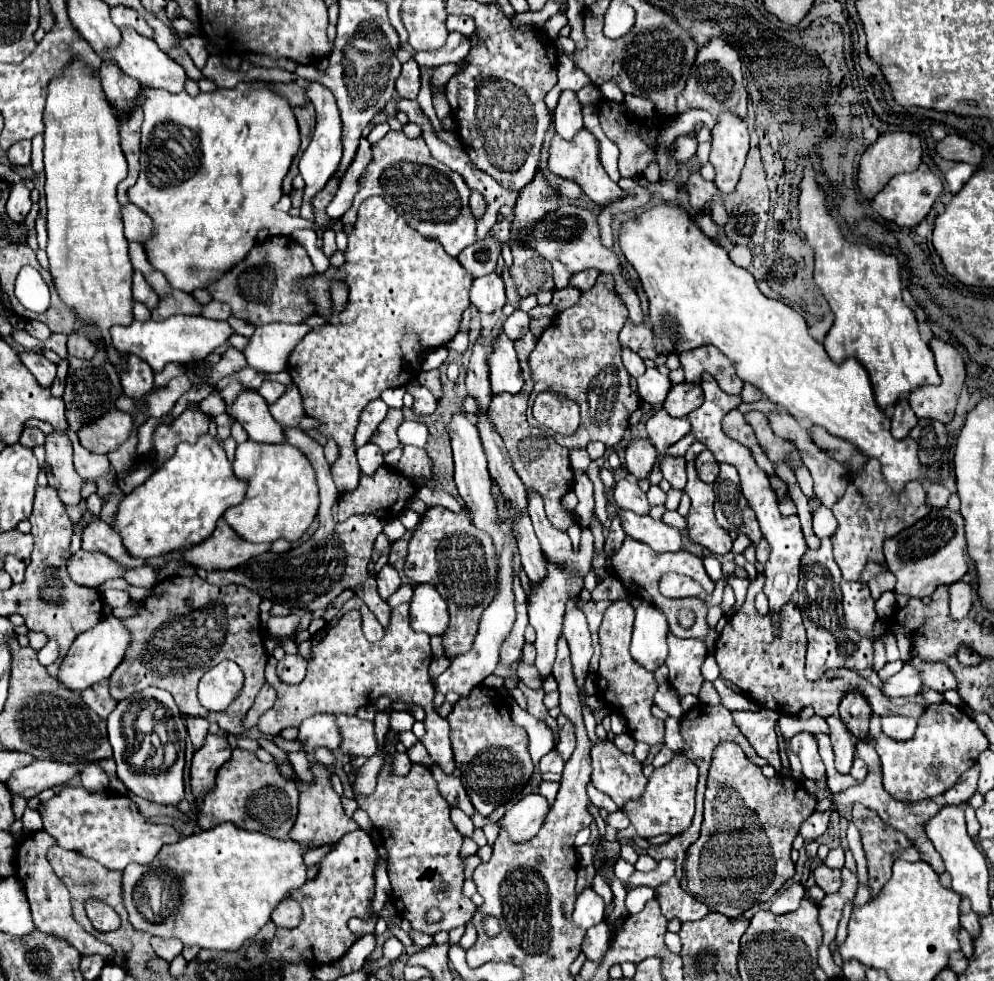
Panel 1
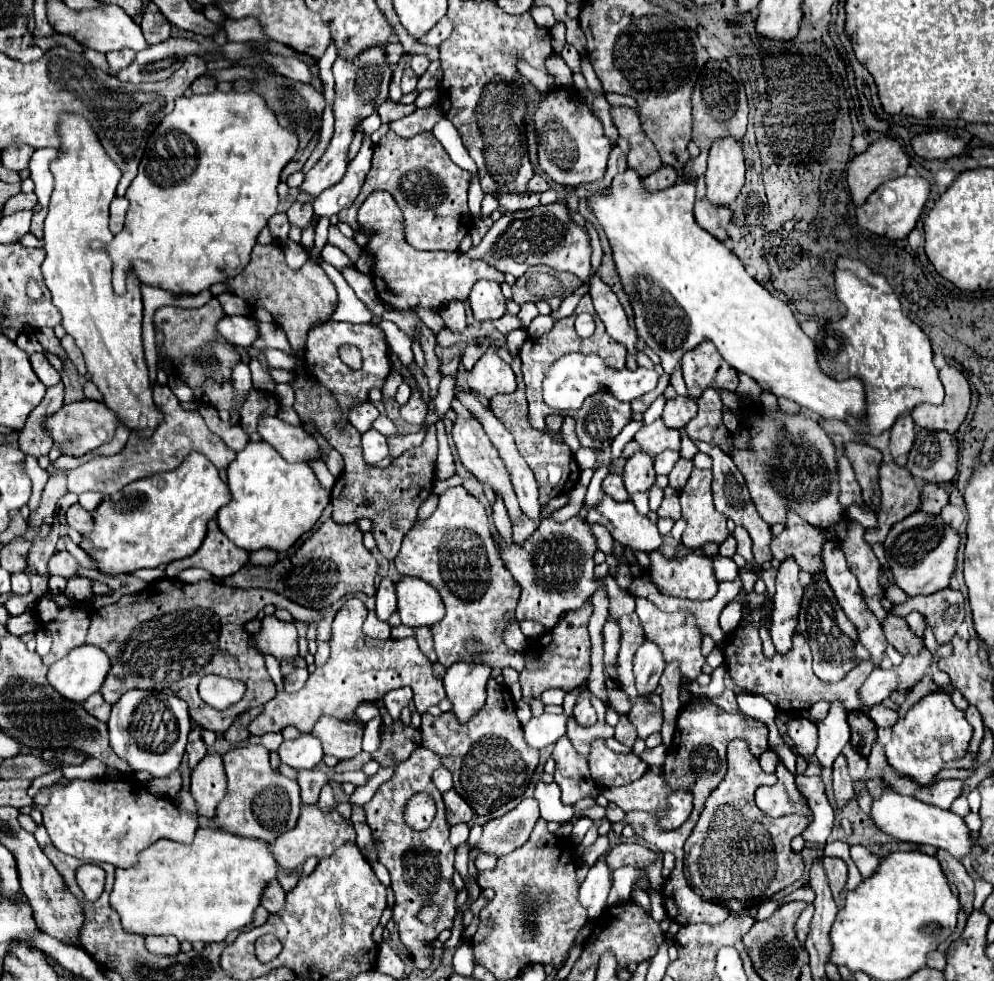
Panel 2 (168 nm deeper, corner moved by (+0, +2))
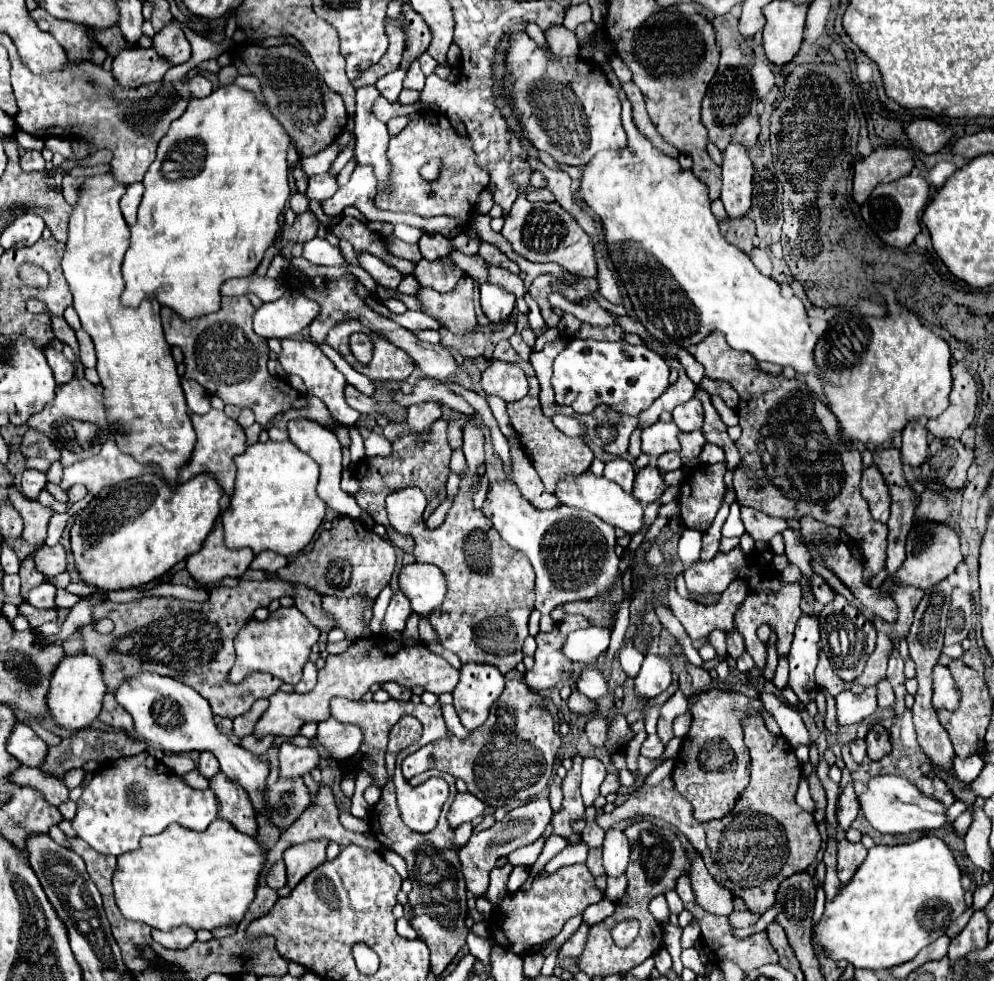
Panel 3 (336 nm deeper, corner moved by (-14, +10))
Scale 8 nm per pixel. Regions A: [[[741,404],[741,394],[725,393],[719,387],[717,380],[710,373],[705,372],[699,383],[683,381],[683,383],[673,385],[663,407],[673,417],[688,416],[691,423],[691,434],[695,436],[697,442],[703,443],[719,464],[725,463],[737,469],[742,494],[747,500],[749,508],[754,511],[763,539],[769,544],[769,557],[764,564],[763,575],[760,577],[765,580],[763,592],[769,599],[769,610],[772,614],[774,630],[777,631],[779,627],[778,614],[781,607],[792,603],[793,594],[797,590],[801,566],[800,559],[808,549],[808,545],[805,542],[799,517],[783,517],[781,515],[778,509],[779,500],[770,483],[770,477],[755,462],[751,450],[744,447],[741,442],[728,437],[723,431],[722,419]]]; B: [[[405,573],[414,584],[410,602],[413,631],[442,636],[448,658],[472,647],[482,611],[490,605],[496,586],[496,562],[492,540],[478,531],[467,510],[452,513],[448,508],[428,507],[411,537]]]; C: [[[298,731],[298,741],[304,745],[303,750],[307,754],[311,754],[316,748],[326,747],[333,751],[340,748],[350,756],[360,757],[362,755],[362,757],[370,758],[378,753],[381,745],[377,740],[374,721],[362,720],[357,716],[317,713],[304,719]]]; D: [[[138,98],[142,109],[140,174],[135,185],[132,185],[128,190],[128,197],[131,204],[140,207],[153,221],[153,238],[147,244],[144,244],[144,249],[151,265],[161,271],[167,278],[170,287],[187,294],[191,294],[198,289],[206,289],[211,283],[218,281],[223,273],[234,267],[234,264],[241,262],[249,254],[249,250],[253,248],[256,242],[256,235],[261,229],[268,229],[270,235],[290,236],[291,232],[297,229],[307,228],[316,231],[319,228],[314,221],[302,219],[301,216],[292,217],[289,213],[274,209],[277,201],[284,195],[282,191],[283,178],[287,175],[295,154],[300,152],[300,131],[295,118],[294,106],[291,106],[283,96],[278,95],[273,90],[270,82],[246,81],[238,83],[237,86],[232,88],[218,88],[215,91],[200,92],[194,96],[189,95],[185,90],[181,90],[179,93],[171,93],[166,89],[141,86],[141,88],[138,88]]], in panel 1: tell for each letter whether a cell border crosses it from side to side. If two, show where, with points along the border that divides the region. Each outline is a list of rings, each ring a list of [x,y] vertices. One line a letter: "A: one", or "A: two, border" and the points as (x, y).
A: two, border (700, 382), (703, 400), (688, 415)
B: two, border (414, 584), (430, 584), (446, 603), (449, 621), (443, 635)
C: two, border (336, 716), (336, 724), (341, 738), (340, 747)
D: one

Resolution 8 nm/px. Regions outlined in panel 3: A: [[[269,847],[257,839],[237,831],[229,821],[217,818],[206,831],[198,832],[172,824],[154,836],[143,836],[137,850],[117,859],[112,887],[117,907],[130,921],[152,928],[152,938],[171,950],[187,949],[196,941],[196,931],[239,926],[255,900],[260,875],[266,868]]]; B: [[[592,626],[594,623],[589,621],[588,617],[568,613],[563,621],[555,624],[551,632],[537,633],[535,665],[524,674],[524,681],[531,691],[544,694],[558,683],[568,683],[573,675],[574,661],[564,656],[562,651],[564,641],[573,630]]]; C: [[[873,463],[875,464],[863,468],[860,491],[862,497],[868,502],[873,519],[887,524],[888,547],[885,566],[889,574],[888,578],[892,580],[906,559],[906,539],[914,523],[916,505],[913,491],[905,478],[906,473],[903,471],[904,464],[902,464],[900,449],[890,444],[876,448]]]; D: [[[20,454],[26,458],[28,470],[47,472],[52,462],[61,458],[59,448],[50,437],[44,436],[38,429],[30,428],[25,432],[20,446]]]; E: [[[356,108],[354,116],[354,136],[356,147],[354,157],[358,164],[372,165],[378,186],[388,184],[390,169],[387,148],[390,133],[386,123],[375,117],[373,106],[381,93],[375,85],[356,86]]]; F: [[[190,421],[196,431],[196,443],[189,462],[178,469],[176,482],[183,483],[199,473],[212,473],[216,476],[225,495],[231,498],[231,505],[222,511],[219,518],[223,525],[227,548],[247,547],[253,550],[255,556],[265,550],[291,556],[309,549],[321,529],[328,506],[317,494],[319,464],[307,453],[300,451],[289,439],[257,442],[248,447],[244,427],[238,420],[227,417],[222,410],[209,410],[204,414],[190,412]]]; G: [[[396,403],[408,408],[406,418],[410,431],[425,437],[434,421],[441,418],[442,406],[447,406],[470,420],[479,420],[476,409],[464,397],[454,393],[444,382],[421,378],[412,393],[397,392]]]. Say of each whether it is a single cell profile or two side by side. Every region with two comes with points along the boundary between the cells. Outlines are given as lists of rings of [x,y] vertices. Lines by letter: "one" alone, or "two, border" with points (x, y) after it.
A: two, border (152, 930), (155, 928), (168, 930), (180, 924), (186, 924), (195, 931)
B: one
C: two, border (875, 464), (882, 474), (888, 490), (889, 516), (887, 523)
D: two, border (26, 458), (43, 456), (51, 462)
E: one
F: two, border (247, 446), (233, 460), (236, 466), (236, 474), (231, 496)
G: two, border (441, 406), (438, 403), (426, 402), (413, 403), (407, 407)

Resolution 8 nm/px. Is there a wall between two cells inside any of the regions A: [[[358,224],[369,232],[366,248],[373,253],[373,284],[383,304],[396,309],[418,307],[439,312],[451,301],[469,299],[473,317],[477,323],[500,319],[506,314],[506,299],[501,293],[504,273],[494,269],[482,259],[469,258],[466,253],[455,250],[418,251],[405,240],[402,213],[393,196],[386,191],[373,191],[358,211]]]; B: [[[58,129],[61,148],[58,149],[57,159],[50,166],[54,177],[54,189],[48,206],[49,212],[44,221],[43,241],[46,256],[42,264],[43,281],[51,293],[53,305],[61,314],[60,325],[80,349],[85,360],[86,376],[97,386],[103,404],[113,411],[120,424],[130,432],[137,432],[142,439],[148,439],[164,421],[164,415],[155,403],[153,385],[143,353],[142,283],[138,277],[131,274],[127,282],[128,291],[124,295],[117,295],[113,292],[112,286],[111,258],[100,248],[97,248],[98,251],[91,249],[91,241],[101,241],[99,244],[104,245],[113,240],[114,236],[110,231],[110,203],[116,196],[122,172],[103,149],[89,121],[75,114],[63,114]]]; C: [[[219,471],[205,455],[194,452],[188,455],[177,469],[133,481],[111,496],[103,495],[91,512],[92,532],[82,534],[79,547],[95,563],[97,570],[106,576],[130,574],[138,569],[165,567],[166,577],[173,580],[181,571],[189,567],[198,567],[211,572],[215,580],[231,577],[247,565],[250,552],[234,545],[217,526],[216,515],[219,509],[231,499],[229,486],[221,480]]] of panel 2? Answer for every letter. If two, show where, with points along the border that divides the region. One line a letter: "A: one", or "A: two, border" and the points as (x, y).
A: two, border (499, 284), (489, 279), (480, 279), (472, 287), (468, 298)
B: one
C: two, border (215, 518), (212, 518), (206, 524), (204, 539), (189, 556), (172, 560), (164, 566)

